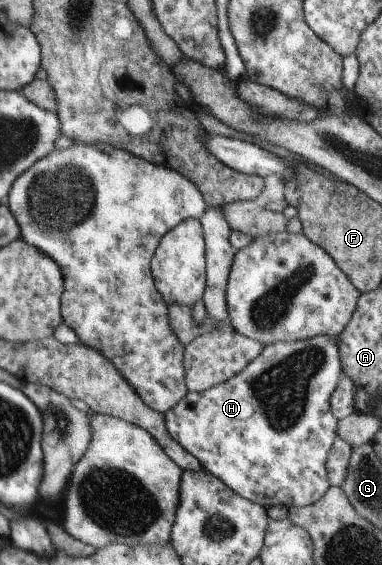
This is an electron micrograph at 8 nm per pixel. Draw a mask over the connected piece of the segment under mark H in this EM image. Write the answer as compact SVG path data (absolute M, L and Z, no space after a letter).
M315 335L310 339L277 342L263 346L262 351L259 351L259 354L252 361L249 361L244 369L235 373L233 377L229 377L227 381L201 392L188 392L182 401L164 414L167 432L170 433L171 439L181 444L203 465L206 472L221 480L230 491L242 496L243 499L267 508L275 507L275 505L286 508L312 505L315 501L322 499L325 491L328 491L327 477L329 475L325 475L325 457L329 457L329 447L335 439L335 423L337 423L329 411L329 399L342 376L342 365L340 364L337 345L337 336Z

